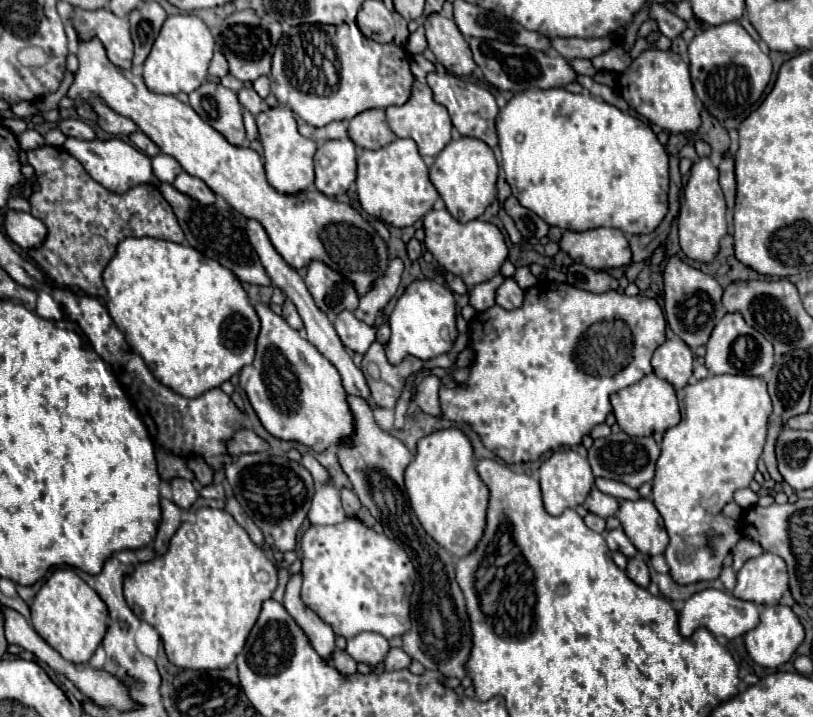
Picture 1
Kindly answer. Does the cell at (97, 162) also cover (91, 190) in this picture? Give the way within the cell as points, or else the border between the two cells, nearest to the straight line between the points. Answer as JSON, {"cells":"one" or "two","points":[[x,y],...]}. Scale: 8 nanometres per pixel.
{"cells":"two","points":[[71,155],[82,164],[82,167],[84,167],[86,173],[92,179],[98,181],[106,189],[119,193]]}

